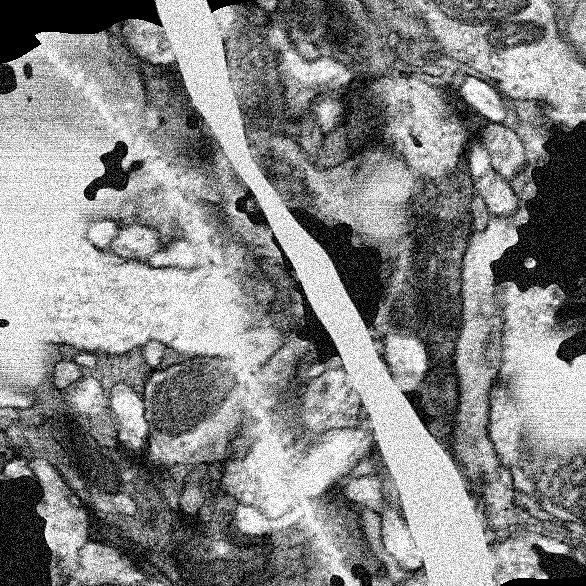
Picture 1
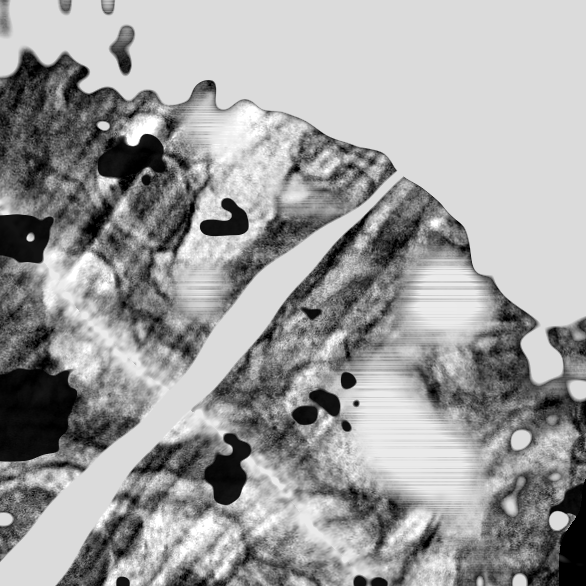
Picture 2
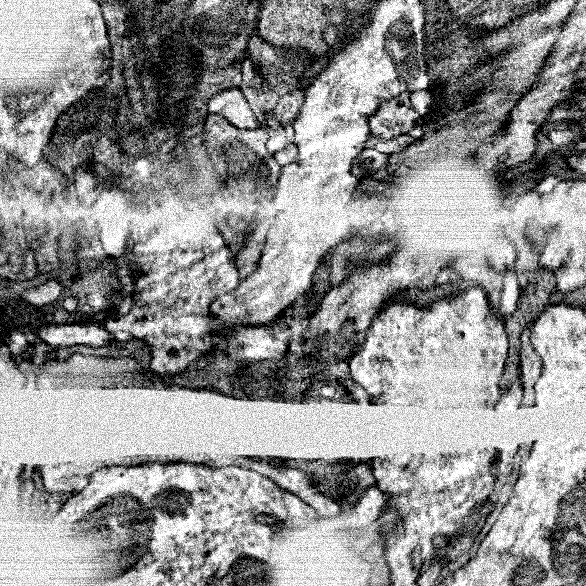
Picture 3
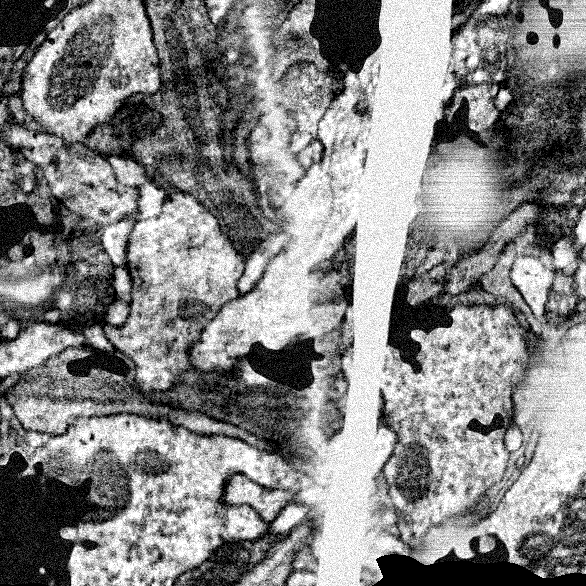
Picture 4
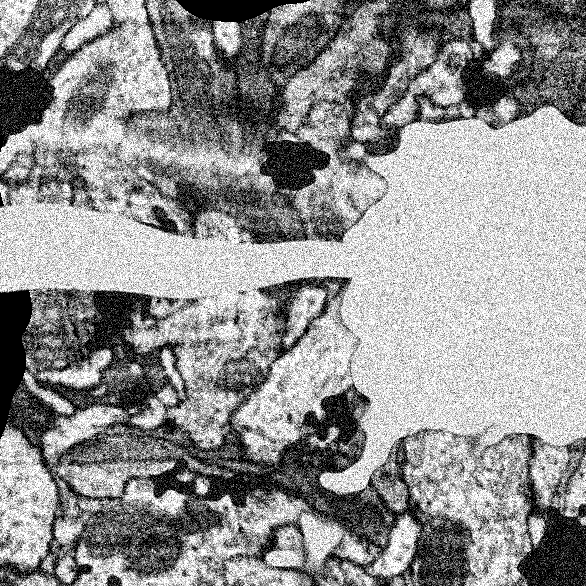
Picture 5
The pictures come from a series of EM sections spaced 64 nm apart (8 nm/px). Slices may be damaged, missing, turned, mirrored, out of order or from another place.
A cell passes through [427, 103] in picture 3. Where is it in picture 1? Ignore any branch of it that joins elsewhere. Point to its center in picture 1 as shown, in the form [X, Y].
[103, 232]

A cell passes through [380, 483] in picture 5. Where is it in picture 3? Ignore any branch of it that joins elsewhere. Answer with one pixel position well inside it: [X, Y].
[341, 325]

